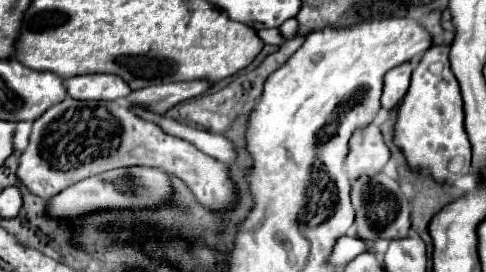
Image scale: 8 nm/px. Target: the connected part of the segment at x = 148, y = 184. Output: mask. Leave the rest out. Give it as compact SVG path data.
M127 167L127 169L113 169L105 171L101 175L83 179L65 191L61 195L55 195L51 203L47 205L47 213L63 219L73 219L75 215L97 211L97 209L131 209L131 207L155 207L161 205L167 195L171 193L171 183L161 169L151 167Z

